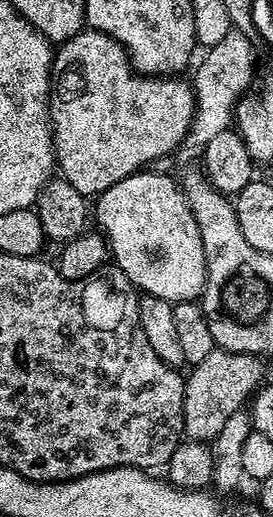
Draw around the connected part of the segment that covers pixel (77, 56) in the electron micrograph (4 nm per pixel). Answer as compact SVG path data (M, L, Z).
M82 29L76 35L70 35L64 43L60 44L53 53L53 68L49 71L49 93L47 96L47 118L49 126L53 132L53 154L55 156L55 167L59 172L60 178L64 182L75 185L79 193L86 197L96 197L103 194L111 185L123 181L129 175L135 175L137 172L148 166L152 159L161 159L164 155L172 156L184 141L186 133L189 131L189 125L192 122L195 112L194 91L188 82L185 83L181 77L158 77L156 75L138 75L129 64L129 58L125 50L111 38L101 31L92 29Z

